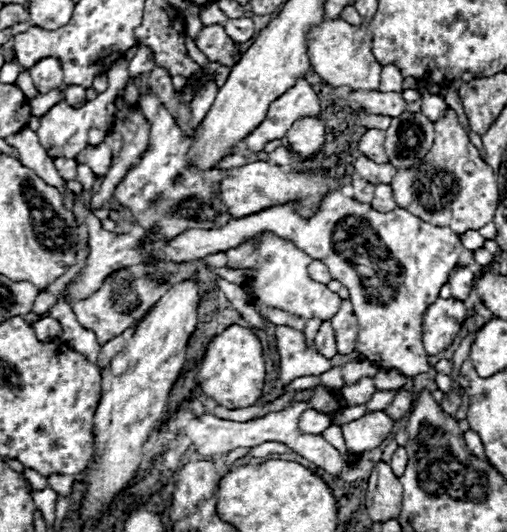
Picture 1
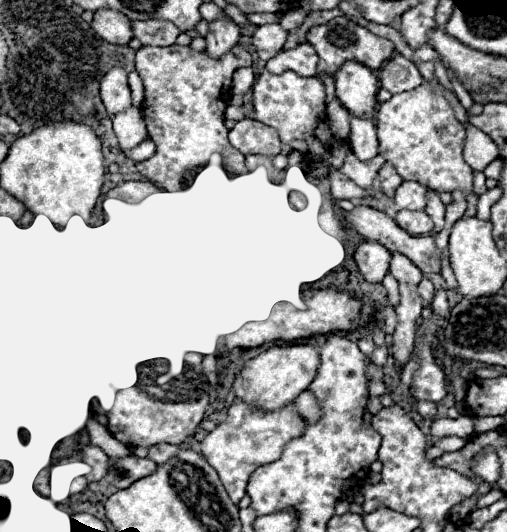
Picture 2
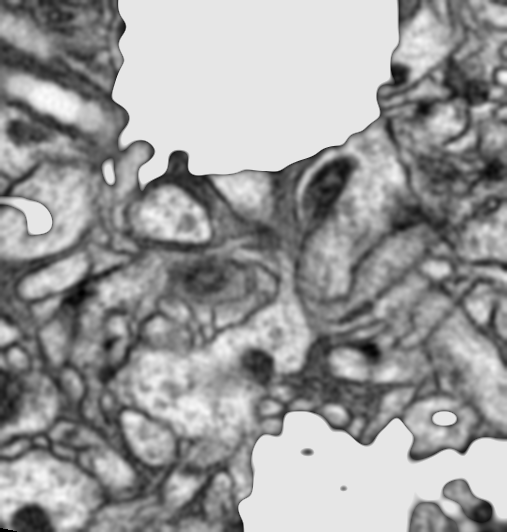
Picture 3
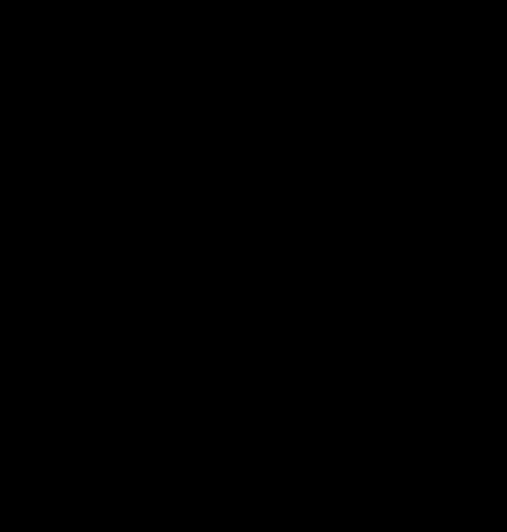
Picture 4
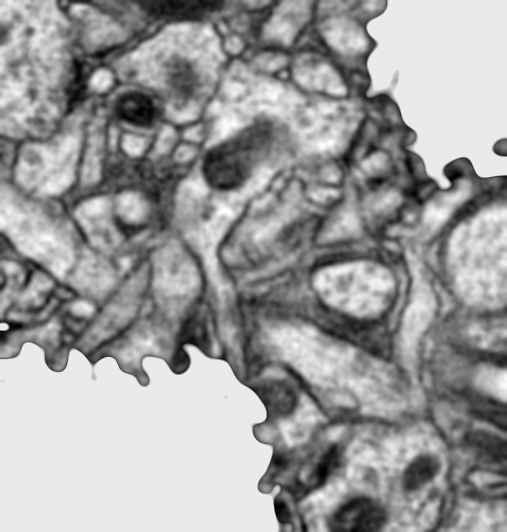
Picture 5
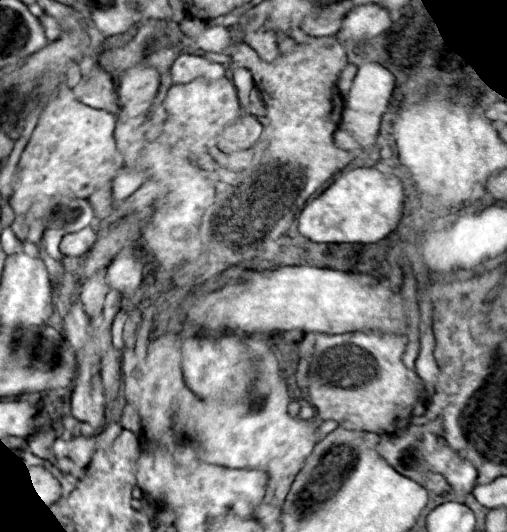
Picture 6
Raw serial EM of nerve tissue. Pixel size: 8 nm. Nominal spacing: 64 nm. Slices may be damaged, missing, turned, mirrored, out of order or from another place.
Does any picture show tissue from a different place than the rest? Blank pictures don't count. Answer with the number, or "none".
none

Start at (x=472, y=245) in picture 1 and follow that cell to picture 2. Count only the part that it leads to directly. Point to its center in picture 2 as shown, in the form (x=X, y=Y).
(x=399, y=75)

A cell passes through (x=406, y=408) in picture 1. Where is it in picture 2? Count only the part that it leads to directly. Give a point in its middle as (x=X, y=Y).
(x=223, y=33)

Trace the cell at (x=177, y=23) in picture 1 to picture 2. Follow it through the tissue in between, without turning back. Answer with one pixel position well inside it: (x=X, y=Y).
(x=410, y=484)

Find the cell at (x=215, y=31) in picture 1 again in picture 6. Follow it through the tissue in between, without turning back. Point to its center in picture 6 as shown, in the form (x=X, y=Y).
(x=89, y=402)

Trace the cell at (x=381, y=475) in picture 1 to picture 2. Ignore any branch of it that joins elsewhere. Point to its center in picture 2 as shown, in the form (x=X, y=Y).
(x=114, y=28)

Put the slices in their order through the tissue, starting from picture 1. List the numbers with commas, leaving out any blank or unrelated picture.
1, 5, 3, 6, 2

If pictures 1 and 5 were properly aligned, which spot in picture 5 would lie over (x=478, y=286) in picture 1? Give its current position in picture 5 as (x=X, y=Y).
(x=280, y=42)

